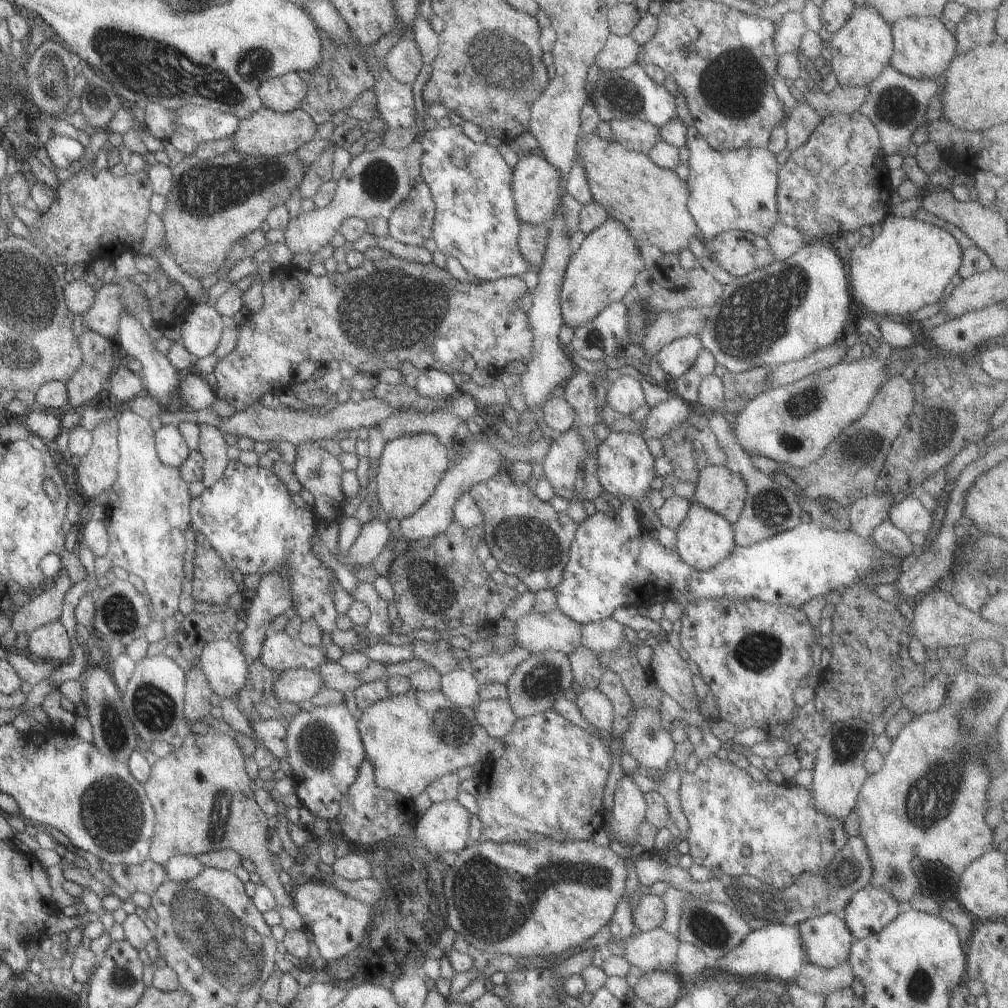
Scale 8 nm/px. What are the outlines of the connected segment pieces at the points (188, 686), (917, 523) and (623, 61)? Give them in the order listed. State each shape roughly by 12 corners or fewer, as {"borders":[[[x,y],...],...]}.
{"borders":[[[201,670],[184,672],[184,721],[207,716],[213,692]],[[916,494],[893,504],[886,520],[907,536],[927,534],[934,517]],[[610,33],[595,56],[603,72],[636,63],[637,45],[628,35]]]}

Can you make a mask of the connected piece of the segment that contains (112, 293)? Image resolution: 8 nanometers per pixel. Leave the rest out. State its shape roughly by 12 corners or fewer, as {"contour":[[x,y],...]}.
{"contour":[[101,286],[82,327],[112,340],[123,310],[123,289]]}

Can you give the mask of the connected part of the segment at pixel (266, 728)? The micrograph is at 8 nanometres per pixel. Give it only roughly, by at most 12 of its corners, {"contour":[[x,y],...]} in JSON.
{"contour":[[266,719],[253,722],[257,746],[273,758],[287,757],[285,723]]}

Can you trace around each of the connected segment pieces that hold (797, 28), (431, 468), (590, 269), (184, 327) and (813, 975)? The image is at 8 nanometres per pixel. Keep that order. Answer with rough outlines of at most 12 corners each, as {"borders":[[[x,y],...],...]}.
{"borders":[[[799,12],[783,14],[774,24],[775,57],[798,51],[809,28]],[[430,433],[386,441],[373,475],[378,508],[401,521],[450,464]],[[608,217],[569,258],[560,316],[575,329],[634,289],[639,244]],[[201,294],[182,320],[178,341],[200,359],[214,352],[221,318]],[[844,961],[824,968],[806,963],[791,984],[829,995],[849,987],[854,975]]]}

